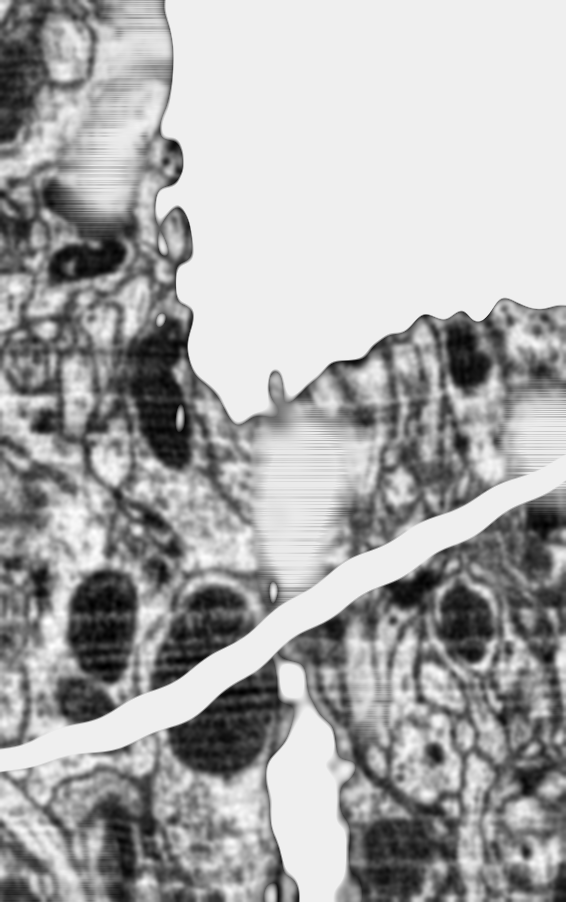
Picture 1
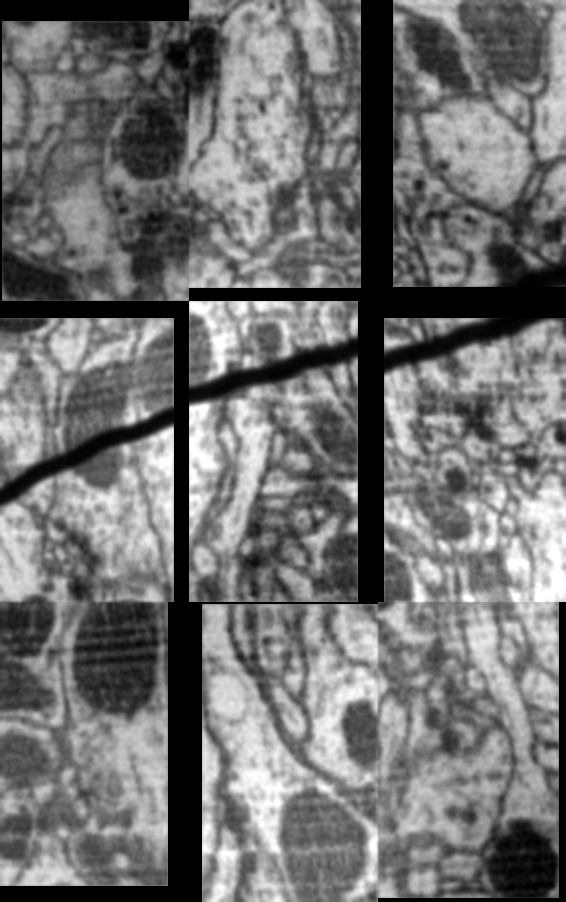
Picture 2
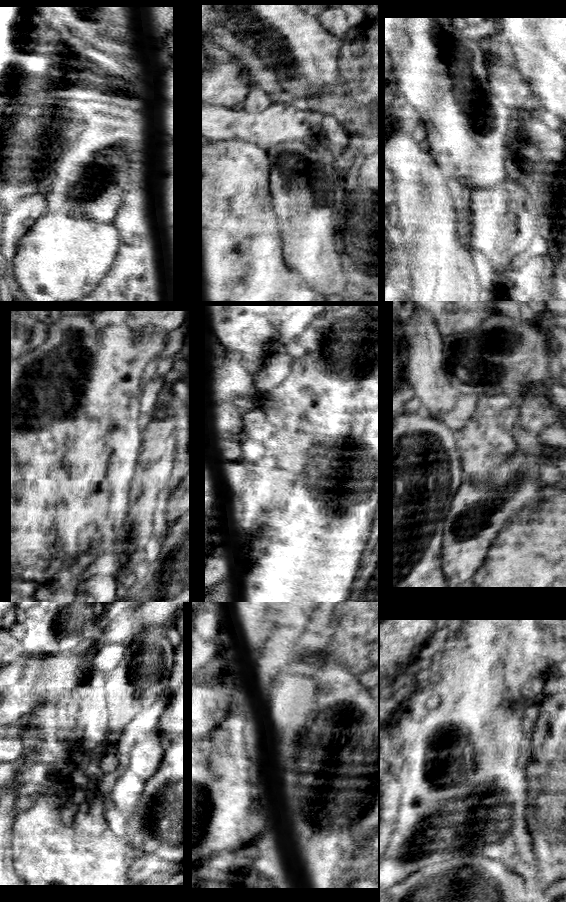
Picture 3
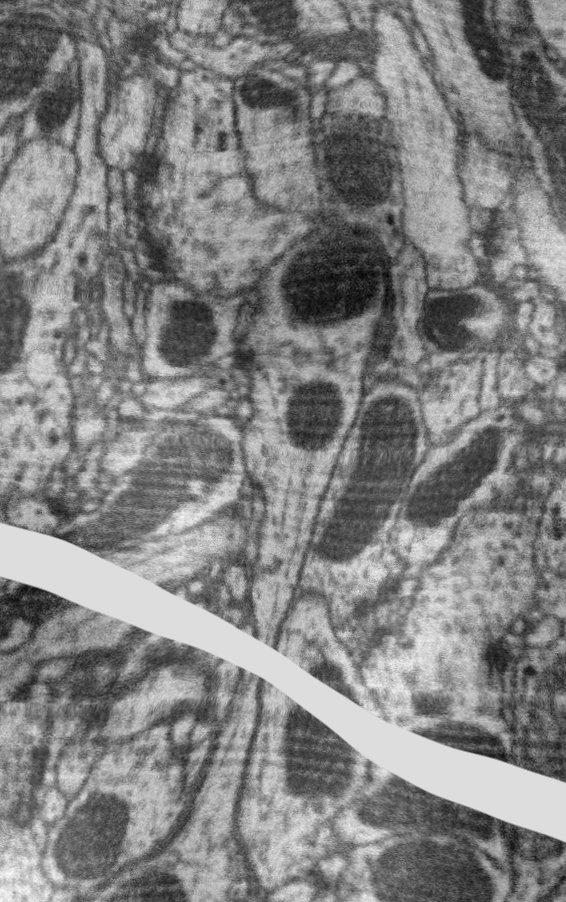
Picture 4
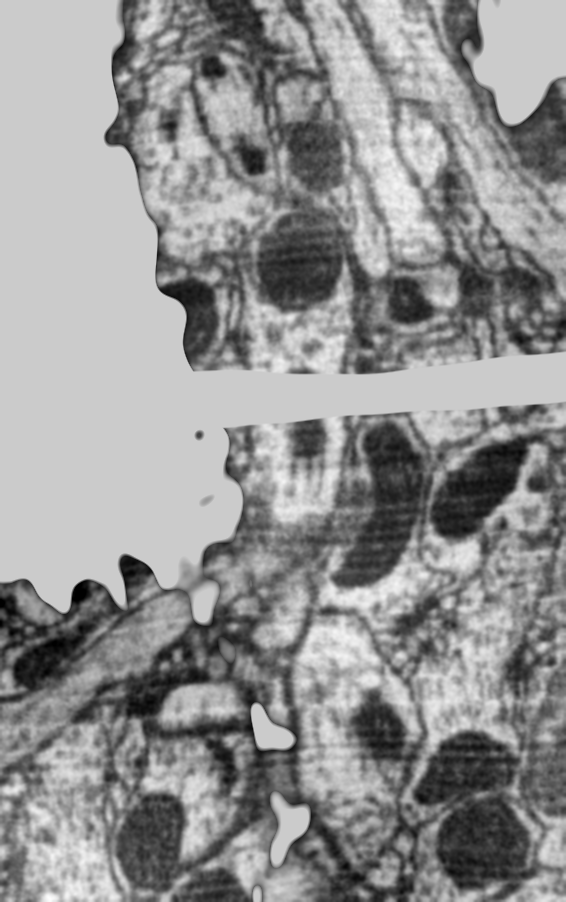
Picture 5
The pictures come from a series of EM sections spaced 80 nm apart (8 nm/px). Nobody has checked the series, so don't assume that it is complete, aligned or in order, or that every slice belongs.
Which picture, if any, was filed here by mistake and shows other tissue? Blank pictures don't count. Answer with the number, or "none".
none

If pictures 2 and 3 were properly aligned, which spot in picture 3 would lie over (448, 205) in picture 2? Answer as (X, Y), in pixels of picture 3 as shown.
(123, 317)

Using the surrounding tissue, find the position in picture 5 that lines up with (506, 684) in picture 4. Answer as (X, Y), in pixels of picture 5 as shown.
(524, 692)

